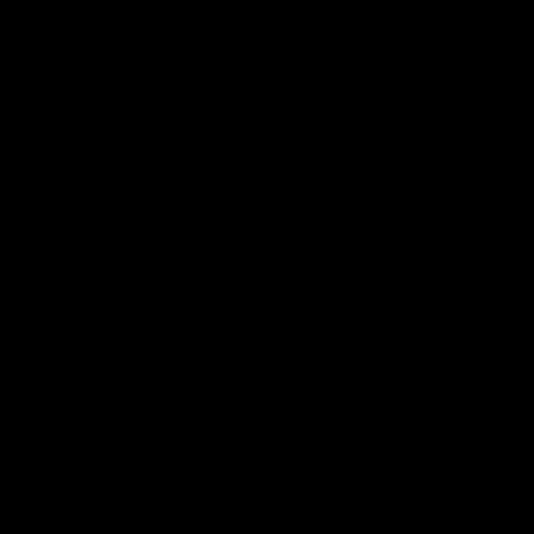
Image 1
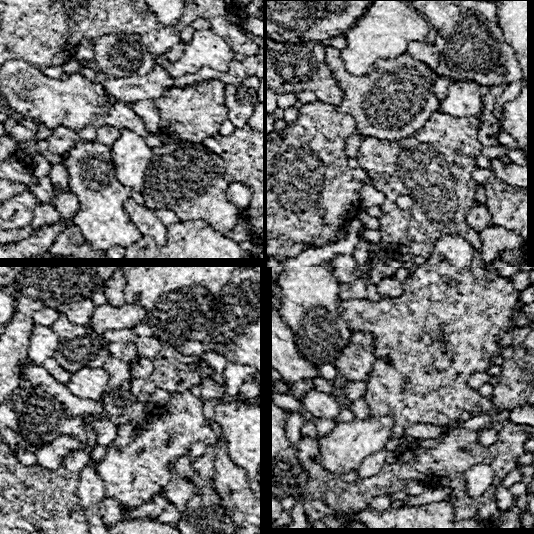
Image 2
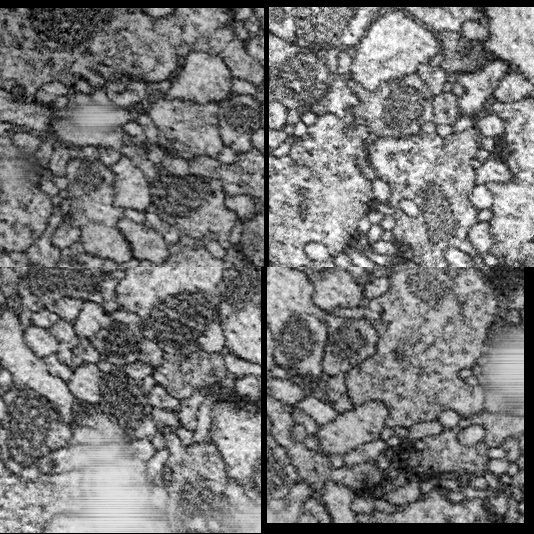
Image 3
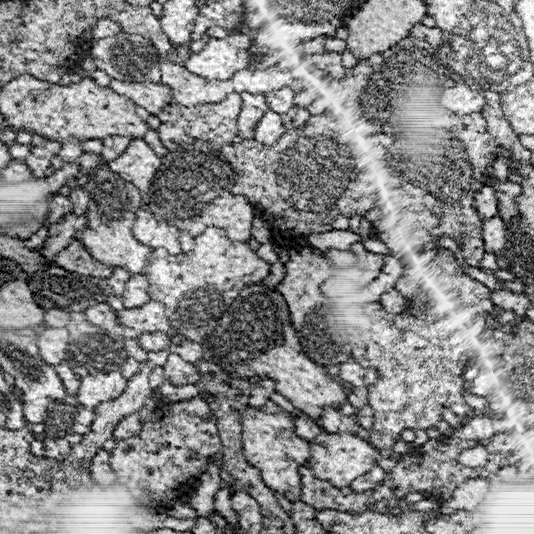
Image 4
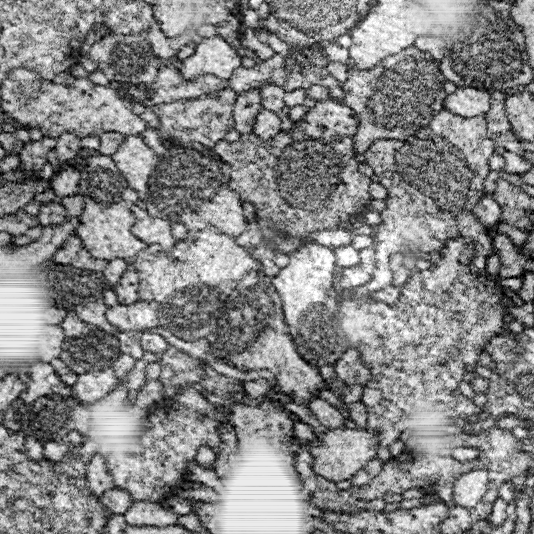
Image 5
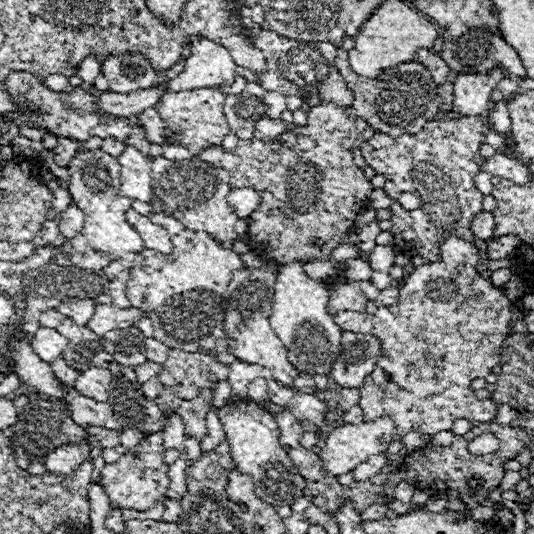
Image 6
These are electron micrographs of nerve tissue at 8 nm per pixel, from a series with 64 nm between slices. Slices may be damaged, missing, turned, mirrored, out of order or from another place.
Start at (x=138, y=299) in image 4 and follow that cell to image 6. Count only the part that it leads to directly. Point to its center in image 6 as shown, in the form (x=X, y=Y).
(x=118, y=289)

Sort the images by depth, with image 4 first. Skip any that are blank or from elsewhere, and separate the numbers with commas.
4, 5, 2, 6, 3

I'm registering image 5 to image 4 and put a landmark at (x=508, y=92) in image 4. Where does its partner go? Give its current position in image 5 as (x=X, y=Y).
(x=511, y=97)

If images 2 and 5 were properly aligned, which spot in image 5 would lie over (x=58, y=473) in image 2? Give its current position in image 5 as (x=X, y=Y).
(x=66, y=474)

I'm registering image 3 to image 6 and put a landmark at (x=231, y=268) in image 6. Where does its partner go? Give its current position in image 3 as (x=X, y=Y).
(x=224, y=267)

